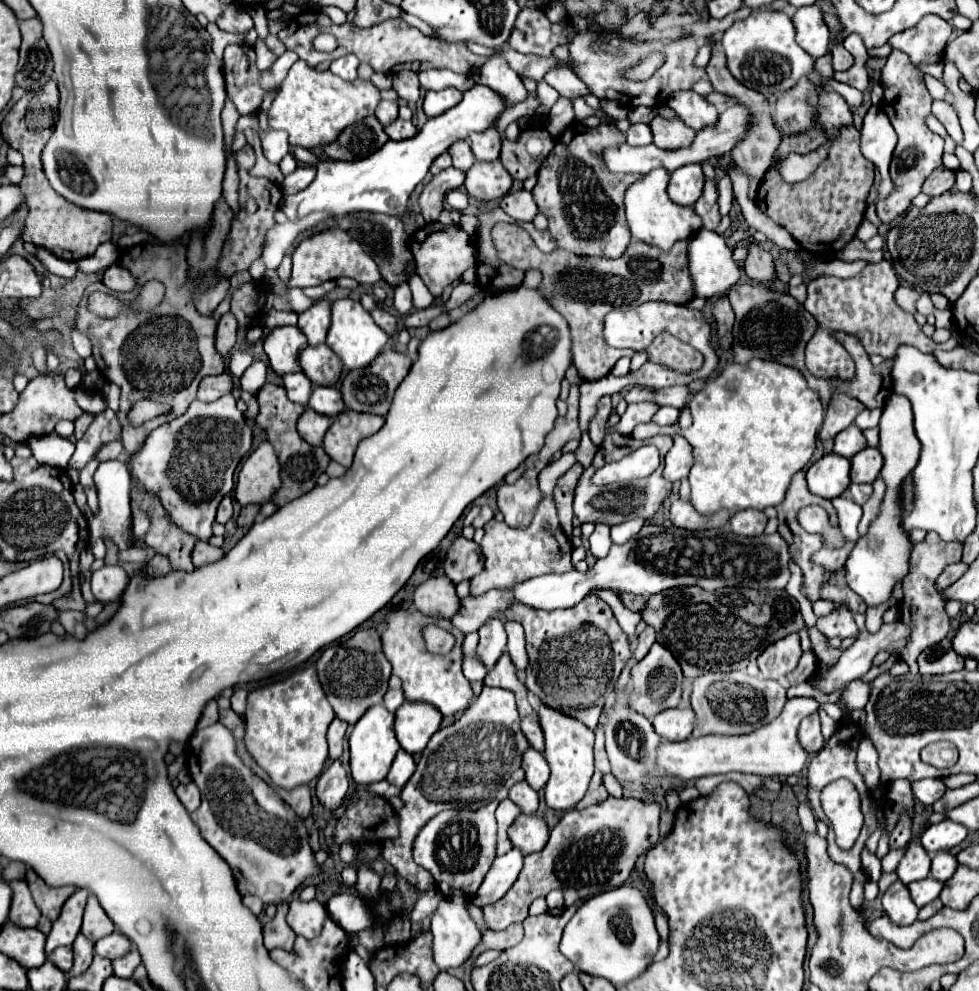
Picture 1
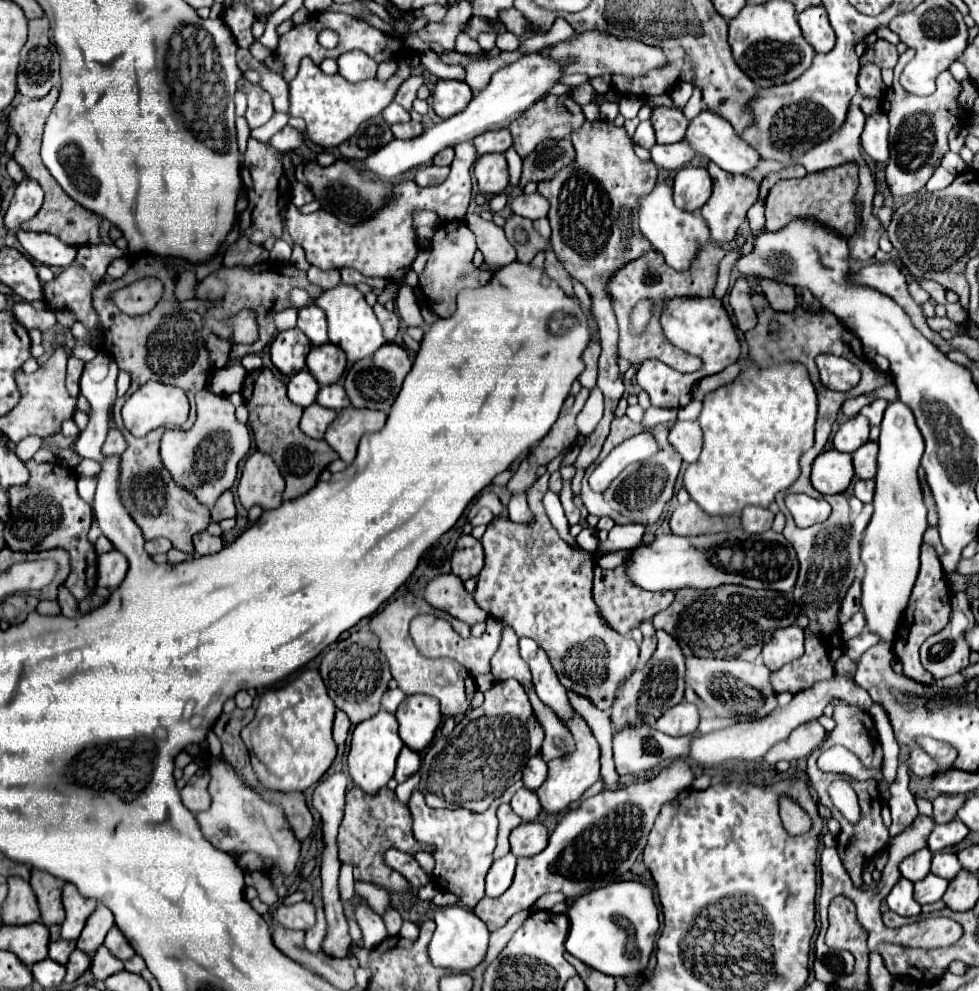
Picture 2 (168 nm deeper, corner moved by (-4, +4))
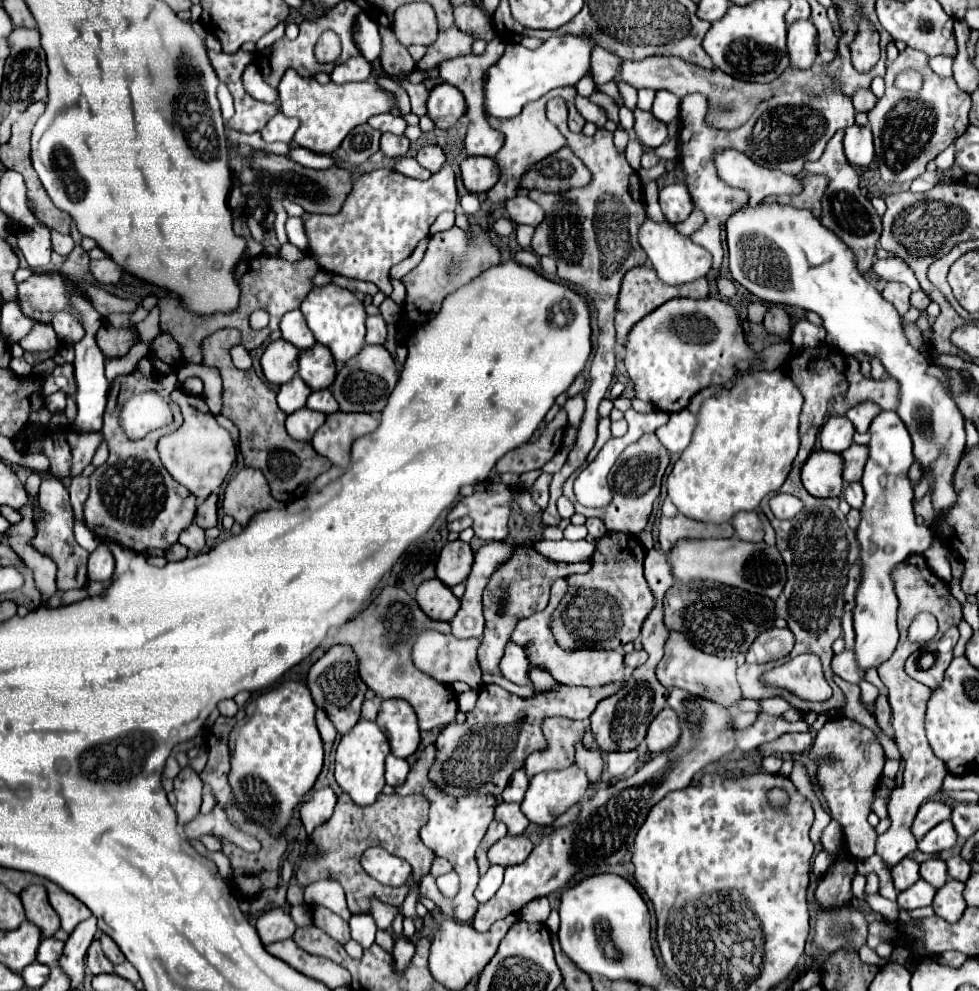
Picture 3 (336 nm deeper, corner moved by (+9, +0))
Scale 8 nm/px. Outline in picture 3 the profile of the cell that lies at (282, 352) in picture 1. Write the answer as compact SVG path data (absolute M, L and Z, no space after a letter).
M284 339L272 341L266 347L266 351L262 353L262 359L260 359L264 377L268 379L268 383L272 383L272 385L288 383L296 375L298 353L300 351Z

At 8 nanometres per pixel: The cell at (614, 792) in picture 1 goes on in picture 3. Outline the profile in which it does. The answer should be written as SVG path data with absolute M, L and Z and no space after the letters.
M538 667L530 669L530 679L532 679L534 687L536 687L540 693L544 693L544 691L556 691L556 689L560 687L560 683L558 683L552 675L548 675L548 671L538 669Z

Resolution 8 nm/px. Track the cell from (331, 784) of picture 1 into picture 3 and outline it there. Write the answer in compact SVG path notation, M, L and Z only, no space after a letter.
M324 787L320 791L314 791L308 801L302 803L300 807L300 817L304 823L304 829L308 835L322 823L326 823L332 817L336 805L336 793L330 787Z

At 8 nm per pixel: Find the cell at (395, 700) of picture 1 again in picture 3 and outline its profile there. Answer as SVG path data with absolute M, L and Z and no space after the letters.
M378 697L364 701L364 705L362 705L362 717L370 719L370 721L376 721L376 715L380 711L380 703L382 703L382 699L378 699Z

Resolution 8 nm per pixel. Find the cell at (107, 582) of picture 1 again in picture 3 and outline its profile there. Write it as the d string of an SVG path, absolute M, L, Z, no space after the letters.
M100 543L98 549L90 553L90 559L88 559L88 579L90 581L108 583L112 573L114 573L114 557L112 557L110 549L104 543Z

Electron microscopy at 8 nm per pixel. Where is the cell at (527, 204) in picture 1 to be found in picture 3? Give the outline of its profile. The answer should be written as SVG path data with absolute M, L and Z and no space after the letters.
M520 195L520 197L514 197L514 199L508 199L506 201L506 211L508 211L508 217L510 221L514 223L526 223L526 225L532 225L536 227L540 223L540 219L544 219L544 213L540 209L540 205L536 205L532 199L528 199L526 195Z

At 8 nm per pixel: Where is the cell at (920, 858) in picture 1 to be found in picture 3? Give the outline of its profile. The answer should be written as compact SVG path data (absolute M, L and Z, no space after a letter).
M910 857L902 859L896 867L892 867L892 879L894 879L896 891L908 889L912 883L916 883L920 879L918 863L914 859L910 859Z

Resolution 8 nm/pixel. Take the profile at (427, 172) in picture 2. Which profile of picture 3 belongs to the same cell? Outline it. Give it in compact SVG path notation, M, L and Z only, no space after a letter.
M404 157L396 163L396 171L406 177L412 177L412 179L430 179L430 175L432 175L428 169L420 167L420 163L416 159L408 159L408 157Z

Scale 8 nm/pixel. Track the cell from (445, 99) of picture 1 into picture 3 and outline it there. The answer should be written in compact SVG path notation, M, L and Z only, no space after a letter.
M448 83L436 85L428 97L428 117L438 129L448 129L466 113L464 95Z

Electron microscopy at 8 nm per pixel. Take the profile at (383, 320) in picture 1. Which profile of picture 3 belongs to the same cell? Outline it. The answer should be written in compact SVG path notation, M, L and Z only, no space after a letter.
M380 315L366 319L366 343L368 345L382 345L386 341L386 323Z

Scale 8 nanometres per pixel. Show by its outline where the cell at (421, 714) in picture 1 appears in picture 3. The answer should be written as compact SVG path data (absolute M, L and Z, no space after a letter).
M404 699L384 701L376 723L386 733L392 747L392 755L406 759L416 753L420 745L420 729L416 711L408 701Z

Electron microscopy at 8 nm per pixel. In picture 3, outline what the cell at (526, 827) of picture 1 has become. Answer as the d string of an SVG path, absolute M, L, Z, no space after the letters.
M506 835L504 839L496 841L490 851L488 851L488 859L490 863L508 867L508 865L518 865L524 859L528 859L532 851L532 841L526 835Z

